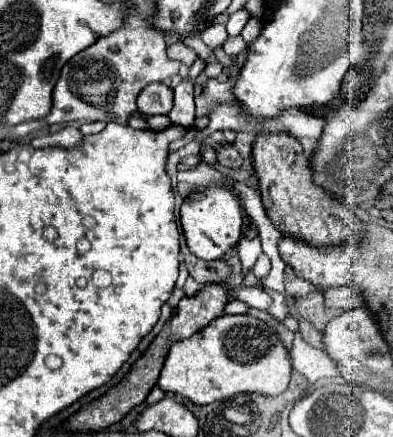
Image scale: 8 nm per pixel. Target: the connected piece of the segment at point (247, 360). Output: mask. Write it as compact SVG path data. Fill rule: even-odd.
M221 316L213 320L207 328L193 334L191 338L185 338L181 342L175 342L169 348L169 354L165 358L161 376L157 386L167 394L181 394L189 398L197 406L213 404L213 402L225 402L231 400L235 394L263 394L263 396L279 396L285 392L291 380L291 354L281 344L277 330L269 326L263 320L257 320L253 316Z

